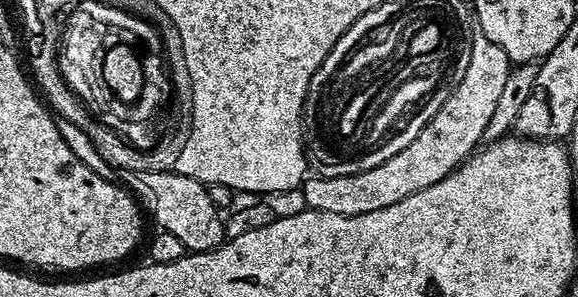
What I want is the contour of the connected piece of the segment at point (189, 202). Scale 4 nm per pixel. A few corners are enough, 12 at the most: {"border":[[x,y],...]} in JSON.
{"border":[[143,173],[138,185],[157,228],[191,253],[226,237],[202,182]]}

